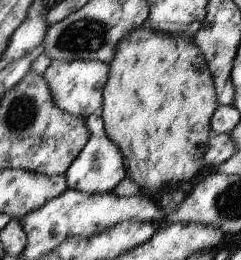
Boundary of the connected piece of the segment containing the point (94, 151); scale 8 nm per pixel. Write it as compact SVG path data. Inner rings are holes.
M94 113L85 120L89 130L88 145L81 150L80 157L69 166L65 178L68 180L68 189L85 192L86 194L104 194L113 192L113 188L128 176L125 162L119 146L107 136L103 118L100 113Z

